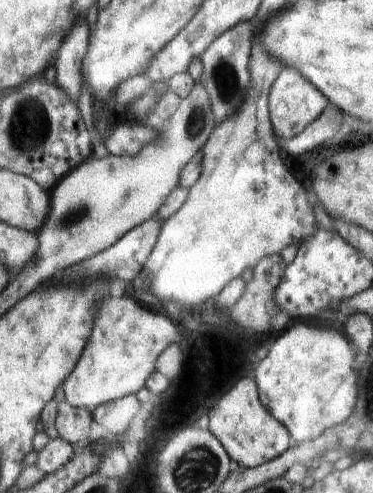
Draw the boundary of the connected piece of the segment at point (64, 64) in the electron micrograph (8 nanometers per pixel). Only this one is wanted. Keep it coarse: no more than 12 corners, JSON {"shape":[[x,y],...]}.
{"shape":[[86,18],[57,53],[56,83],[76,104],[89,48]]}

